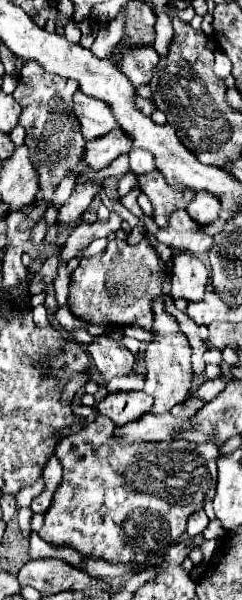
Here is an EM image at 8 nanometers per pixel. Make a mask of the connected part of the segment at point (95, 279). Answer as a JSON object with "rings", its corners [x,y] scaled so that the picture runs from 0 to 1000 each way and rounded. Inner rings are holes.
{"rings":[[[459,400],[426,423],[343,430],[285,473],[285,513],[293,523],[368,537],[426,543],[517,543],[566,540],[574,547],[624,547],[624,493],[665,493],[674,473],[674,433],[583,400],[566,410],[533,410],[517,400]]]}

